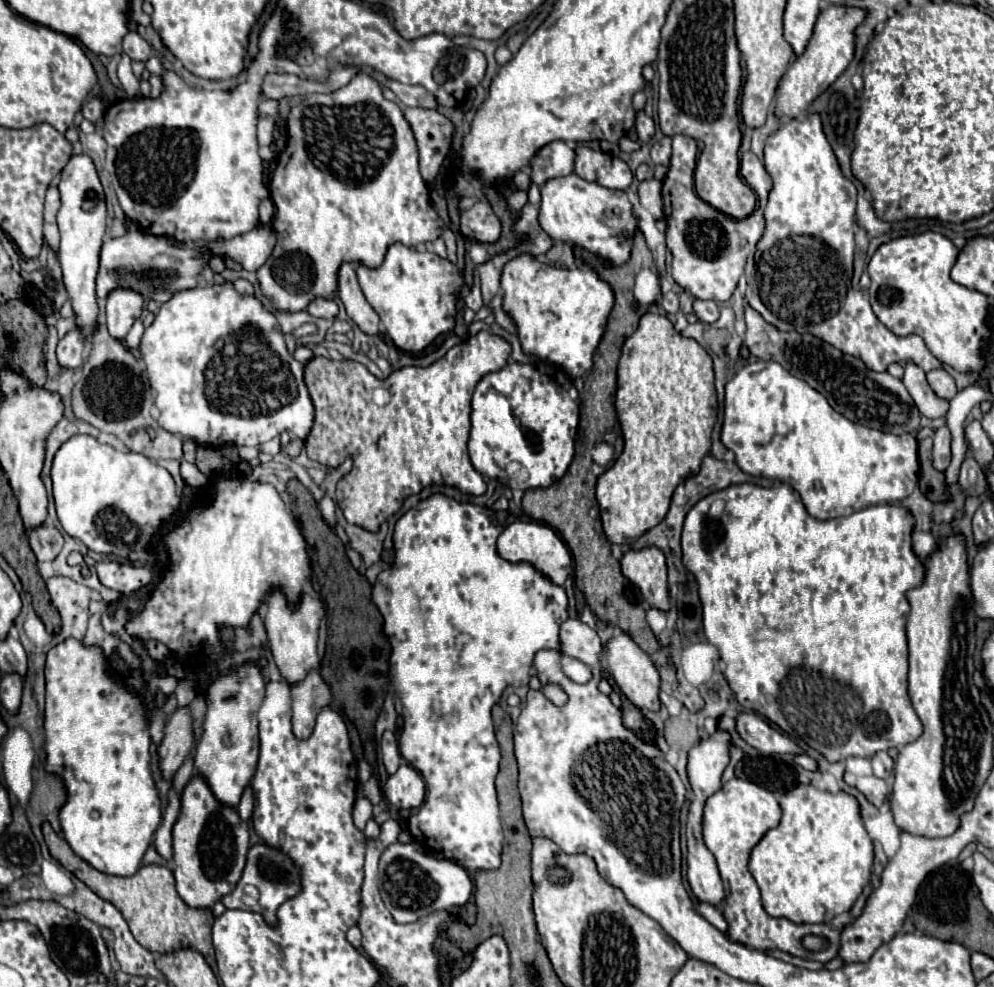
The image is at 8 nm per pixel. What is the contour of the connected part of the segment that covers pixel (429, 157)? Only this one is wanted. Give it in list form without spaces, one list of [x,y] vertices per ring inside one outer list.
[[[404,107],[402,113],[412,127],[412,133],[420,151],[420,175],[426,183],[430,183],[438,171],[442,161],[446,159],[454,127],[450,119],[440,115],[436,109],[420,109],[420,107]]]

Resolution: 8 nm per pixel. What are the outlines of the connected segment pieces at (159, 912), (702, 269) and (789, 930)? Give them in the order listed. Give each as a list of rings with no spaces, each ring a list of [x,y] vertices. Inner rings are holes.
[[[44,823],[42,831],[44,831],[46,845],[50,849],[50,855],[56,861],[60,861],[60,865],[64,869],[74,873],[82,883],[86,883],[98,897],[112,903],[124,915],[132,935],[136,937],[136,941],[142,947],[146,947],[150,953],[160,953],[160,955],[172,953],[172,951],[178,951],[178,949],[194,949],[216,971],[214,947],[212,947],[214,915],[208,909],[192,909],[180,899],[180,895],[176,891],[176,885],[174,885],[174,875],[168,867],[146,865],[146,867],[140,867],[140,871],[136,871],[132,877],[106,875],[106,873],[100,873],[94,867],[90,867],[86,861],[82,861],[70,849],[70,845],[60,835],[56,835],[52,831],[52,827],[48,823]]]
[[[676,135],[672,139],[672,161],[670,171],[662,185],[664,197],[664,217],[666,217],[666,245],[672,253],[672,277],[682,287],[688,289],[696,299],[714,299],[728,301],[734,293],[740,275],[744,273],[746,259],[754,253],[756,243],[764,233],[764,207],[768,191],[772,187],[770,175],[764,169],[764,163],[752,153],[742,153],[740,173],[746,183],[756,193],[756,209],[744,219],[732,219],[718,209],[704,203],[694,195],[694,167],[696,167],[698,147],[692,137]]]
[[[740,778],[730,779],[728,783],[724,783],[722,789],[716,791],[706,801],[704,807],[704,843],[710,849],[710,853],[716,857],[720,877],[724,881],[724,903],[720,909],[722,909],[722,917],[728,923],[726,937],[730,941],[742,943],[746,947],[782,949],[782,951],[788,951],[789,954],[800,957],[800,959],[814,959],[820,963],[828,963],[830,959],[834,959],[838,955],[842,929],[834,929],[830,923],[796,925],[788,919],[770,917],[760,903],[758,885],[756,885],[752,873],[748,871],[750,851],[754,849],[754,845],[762,839],[762,835],[768,829],[778,825],[780,815],[782,815],[782,811],[780,811],[776,793]],[[810,933],[826,937],[830,941],[830,947],[826,951],[818,951],[818,953],[806,951],[802,947],[800,939],[804,935],[810,935]]]

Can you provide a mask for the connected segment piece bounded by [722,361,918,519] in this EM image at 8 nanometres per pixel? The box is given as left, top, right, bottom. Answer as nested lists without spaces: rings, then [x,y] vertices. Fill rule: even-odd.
[[[776,361],[744,365],[726,385],[722,443],[736,453],[736,463],[750,475],[790,483],[802,497],[804,507],[816,519],[850,515],[868,505],[896,503],[908,497],[918,481],[918,445],[910,433],[892,435],[868,429],[836,413],[828,401],[806,381],[790,375]]]

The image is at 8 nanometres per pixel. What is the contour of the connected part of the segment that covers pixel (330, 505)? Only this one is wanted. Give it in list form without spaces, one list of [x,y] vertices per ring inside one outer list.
[[[324,497],[322,501],[320,501],[320,511],[322,511],[322,517],[324,517],[324,521],[334,529],[336,527],[336,515],[334,515],[334,501],[330,499],[330,497]]]

